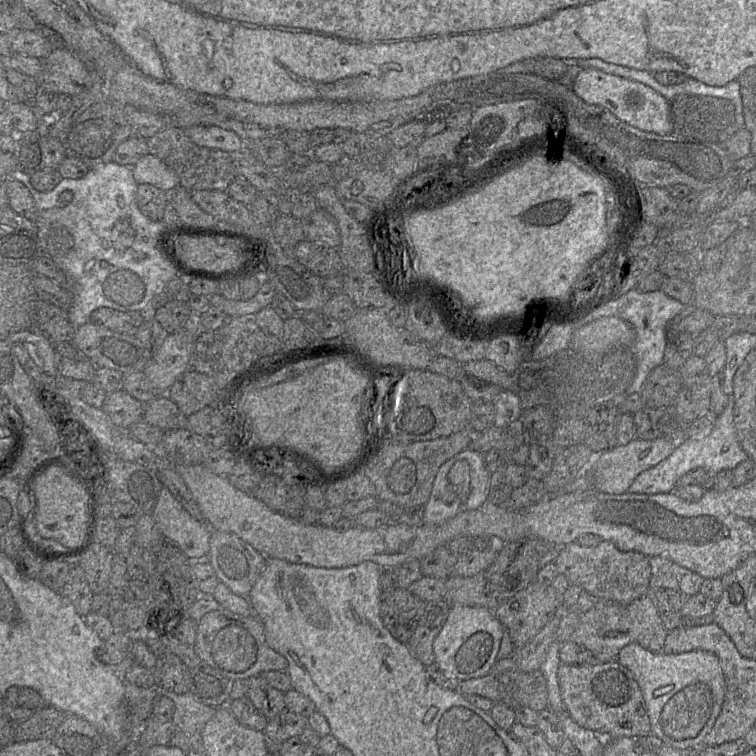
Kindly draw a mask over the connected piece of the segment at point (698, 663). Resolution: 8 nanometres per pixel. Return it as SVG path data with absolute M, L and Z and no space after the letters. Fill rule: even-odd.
M638 643L624 646L616 661L626 667L637 681L650 719L651 734L672 748L699 751L704 738L720 714L725 696L725 681L718 657L708 651L693 650L680 654L652 653Z

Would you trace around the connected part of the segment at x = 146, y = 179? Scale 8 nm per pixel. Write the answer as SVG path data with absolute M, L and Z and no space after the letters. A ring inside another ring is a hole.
M150 153L141 157L132 169L137 184L150 184L168 193L179 186L177 174Z

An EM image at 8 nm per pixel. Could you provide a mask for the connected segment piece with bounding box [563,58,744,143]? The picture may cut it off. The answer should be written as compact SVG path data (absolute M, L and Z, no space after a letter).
M599 58L563 60L569 68L596 68L643 83L670 102L673 133L691 136L700 140L723 143L737 131L744 129L743 105L738 80L724 86L710 86L693 78L678 85L662 85L646 70L605 62Z

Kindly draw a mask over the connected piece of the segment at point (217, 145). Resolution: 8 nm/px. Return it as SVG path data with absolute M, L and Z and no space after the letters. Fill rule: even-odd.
M192 126L186 134L196 145L227 153L240 152L244 141L233 131L218 126Z

